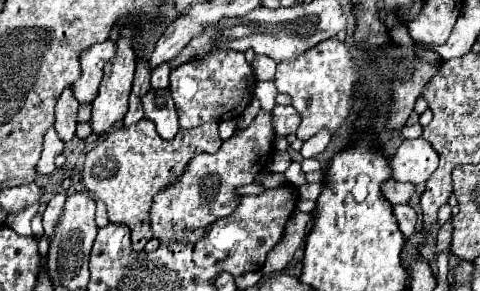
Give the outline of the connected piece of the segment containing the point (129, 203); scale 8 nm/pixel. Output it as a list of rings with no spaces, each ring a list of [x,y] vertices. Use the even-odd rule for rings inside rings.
[[[150,119],[136,125],[110,131],[106,139],[96,145],[84,161],[82,179],[88,191],[104,201],[110,223],[124,223],[132,231],[134,249],[142,251],[152,239],[150,231],[150,203],[156,193],[170,187],[198,153],[216,153],[222,141],[218,137],[218,123],[204,123],[194,129],[180,129],[172,141],[162,141]]]

